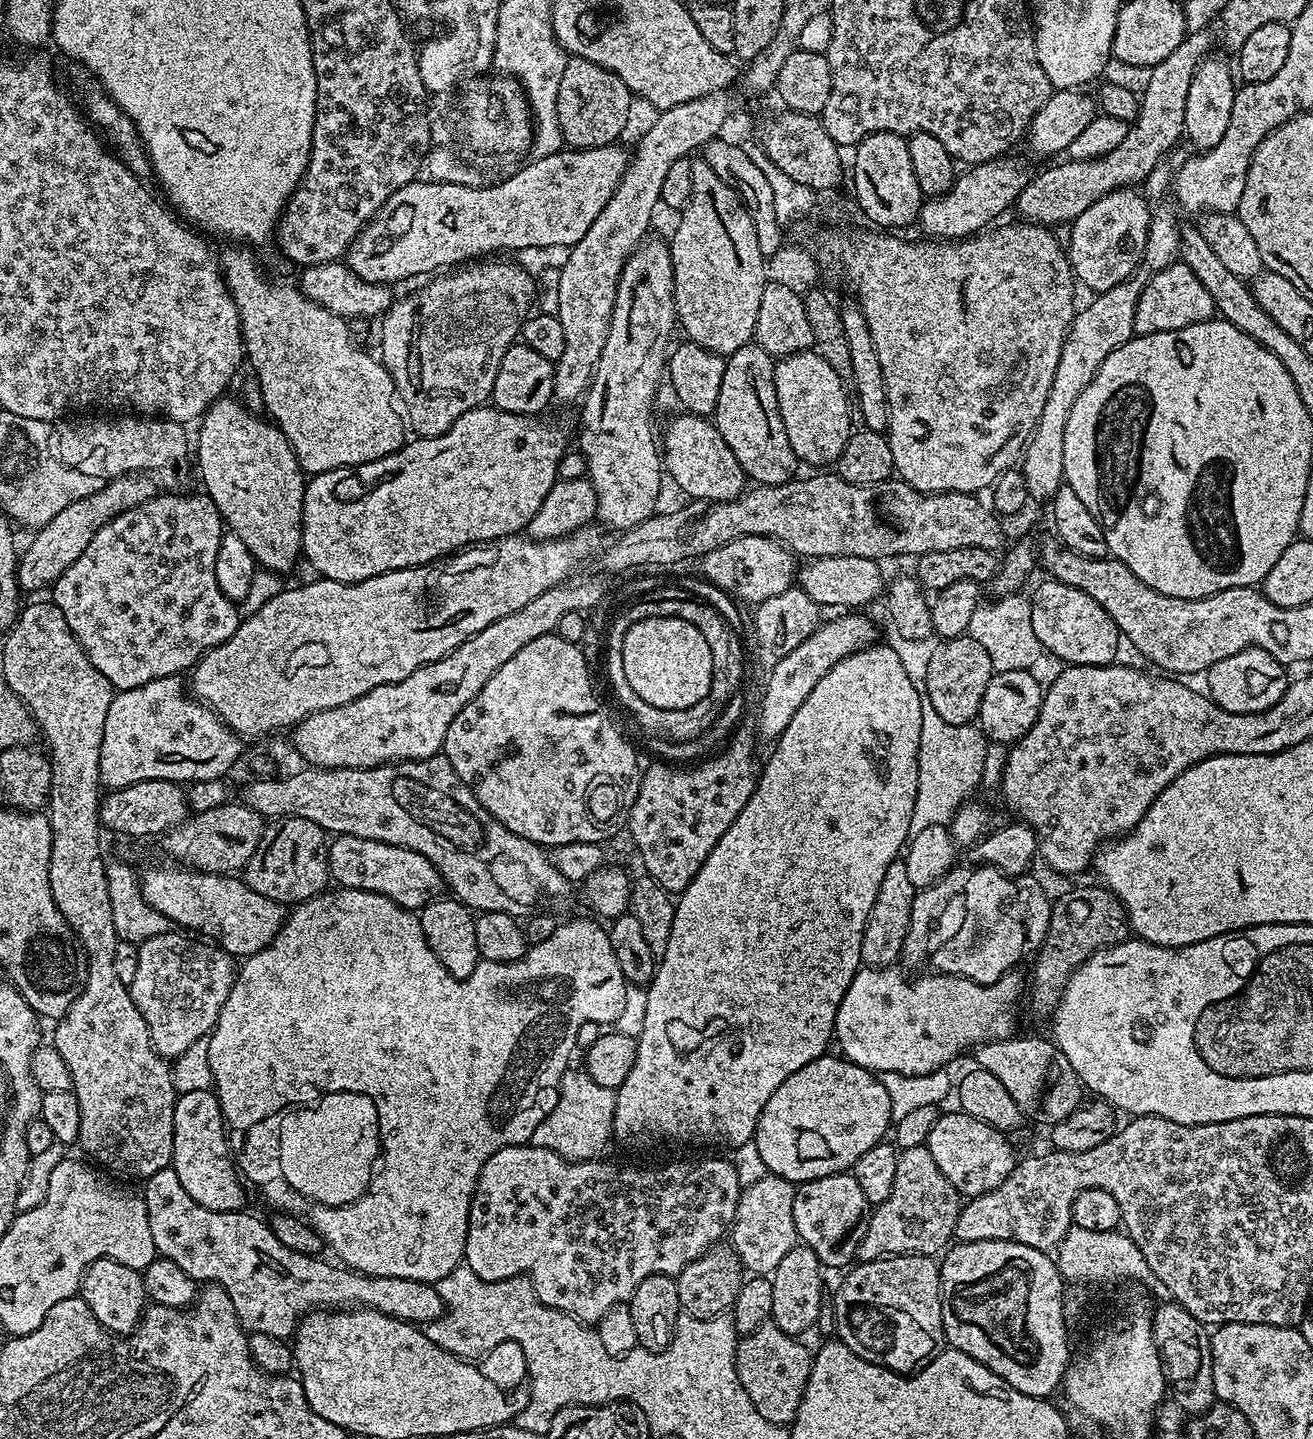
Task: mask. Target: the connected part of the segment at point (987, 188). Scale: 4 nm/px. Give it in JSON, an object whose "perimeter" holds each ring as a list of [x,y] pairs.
{"perimeter":[[[1001,158],[998,160],[987,160],[985,164],[971,165],[967,170],[961,171],[957,175],[955,182],[949,192],[942,196],[933,196],[925,199],[920,206],[918,225],[925,237],[935,238],[941,242],[955,242],[967,237],[977,235],[989,226],[995,225],[1001,219],[1007,208],[1011,209],[1020,196],[1020,192],[1028,185],[1030,172],[1027,172],[1022,165],[1012,158]]]}

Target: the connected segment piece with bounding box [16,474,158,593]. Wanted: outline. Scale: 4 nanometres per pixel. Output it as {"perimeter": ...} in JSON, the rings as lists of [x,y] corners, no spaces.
{"perimeter":[[[140,474],[118,476],[116,479],[109,479],[104,483],[97,493],[89,497],[81,498],[78,502],[71,502],[70,506],[59,511],[50,522],[35,529],[32,541],[28,549],[23,549],[16,566],[16,581],[20,583],[25,593],[40,592],[51,589],[56,579],[65,572],[70,565],[82,558],[82,550],[90,546],[90,538],[102,530],[118,514],[138,506],[142,502],[151,500],[157,495],[158,488],[146,479],[149,477]]]}

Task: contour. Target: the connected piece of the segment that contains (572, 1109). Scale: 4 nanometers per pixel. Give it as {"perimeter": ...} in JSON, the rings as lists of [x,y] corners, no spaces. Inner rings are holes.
{"perimeter":[[[583,1070],[565,1072],[560,1083],[558,1106],[534,1130],[531,1143],[558,1154],[563,1160],[595,1160],[605,1155],[604,1147],[613,1139],[612,1123],[616,1093],[606,1086],[598,1086]]]}

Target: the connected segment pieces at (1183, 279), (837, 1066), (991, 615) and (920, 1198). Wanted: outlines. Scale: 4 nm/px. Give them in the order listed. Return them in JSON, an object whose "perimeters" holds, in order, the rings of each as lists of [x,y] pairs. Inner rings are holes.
{"perimeters":[[[[1183,262],[1172,264],[1166,270],[1152,273],[1148,284],[1138,298],[1138,310],[1134,310],[1134,333],[1138,336],[1182,330],[1198,322],[1206,322],[1217,315],[1214,298],[1210,298],[1206,286],[1198,280],[1198,274]]],[[[823,1055],[814,1062],[806,1062],[802,1070],[794,1070],[794,1074],[770,1094],[770,1102],[762,1106],[762,1114],[756,1123],[754,1143],[763,1167],[771,1175],[781,1176],[799,1186],[807,1180],[848,1172],[870,1146],[881,1143],[887,1132],[889,1135],[893,1124],[890,1094],[886,1094],[886,1086],[882,1086],[877,1073],[868,1072],[847,1058]]],[[[1019,592],[991,602],[992,604],[981,604],[974,610],[966,634],[985,647],[995,673],[1035,669],[1034,666],[1043,658],[1044,651],[1041,642],[1035,637],[1031,599]]],[[[910,1146],[903,1149],[898,1155],[898,1170],[894,1170],[894,1187],[890,1190],[890,1198],[871,1209],[868,1222],[864,1226],[864,1241],[856,1251],[856,1260],[879,1260],[882,1256],[935,1257],[943,1253],[953,1243],[961,1207],[960,1193],[946,1178],[946,1174],[938,1170],[938,1162],[934,1162],[927,1146]]]]}

